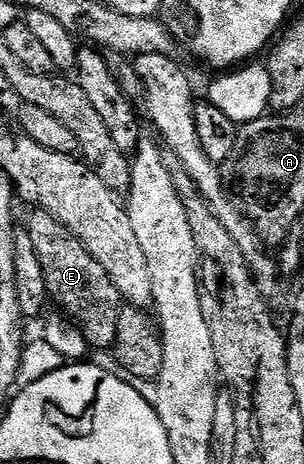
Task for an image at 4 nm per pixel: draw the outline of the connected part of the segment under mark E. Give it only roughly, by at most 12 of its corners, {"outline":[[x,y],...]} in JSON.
{"outline":[[49,213],[27,222],[49,301],[90,350],[112,350],[111,275]]}

